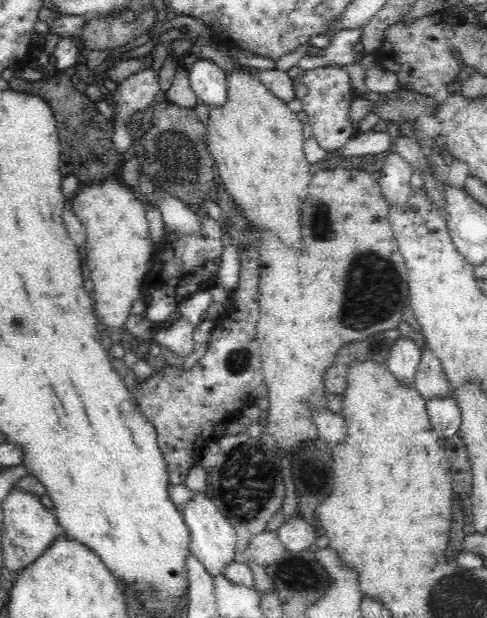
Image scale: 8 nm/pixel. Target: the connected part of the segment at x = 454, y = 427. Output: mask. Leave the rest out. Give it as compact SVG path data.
M452 394L434 396L424 400L432 429L444 439L451 438L459 433L461 426L461 412Z

